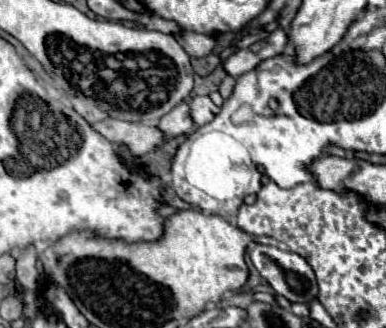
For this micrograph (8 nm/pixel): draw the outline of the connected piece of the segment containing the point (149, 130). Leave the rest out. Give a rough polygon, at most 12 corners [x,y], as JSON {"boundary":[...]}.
{"boundary":[[104,119],[92,127],[142,157],[160,143],[158,127]]}

